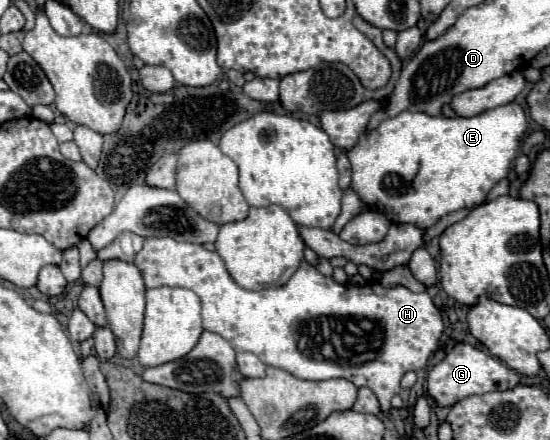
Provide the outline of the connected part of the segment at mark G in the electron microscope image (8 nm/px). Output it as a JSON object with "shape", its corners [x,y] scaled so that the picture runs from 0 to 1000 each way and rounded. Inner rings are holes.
{"shape":[[[835,780],[824,789],[820,802],[809,807],[809,816],[802,816],[776,857],[776,893],[791,907],[791,916],[798,925],[820,925],[831,911],[856,902],[856,898],[875,898],[875,893],[889,893],[889,889],[918,889],[918,884],[933,884],[940,880],[947,866],[944,848],[925,839],[911,816],[896,811],[885,798],[875,798],[853,780]]]}

